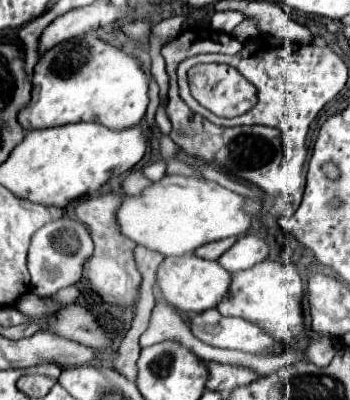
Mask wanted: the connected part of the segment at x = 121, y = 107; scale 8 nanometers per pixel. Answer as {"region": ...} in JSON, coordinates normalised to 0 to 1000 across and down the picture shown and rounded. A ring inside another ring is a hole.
{"region":[[[237,88],[140,123],[111,148],[94,173],[83,263],[49,283],[49,303],[60,303],[71,328],[226,303],[277,303],[311,323],[363,323],[409,298],[426,263],[420,223],[420,188],[380,138],[271,88]]]}

